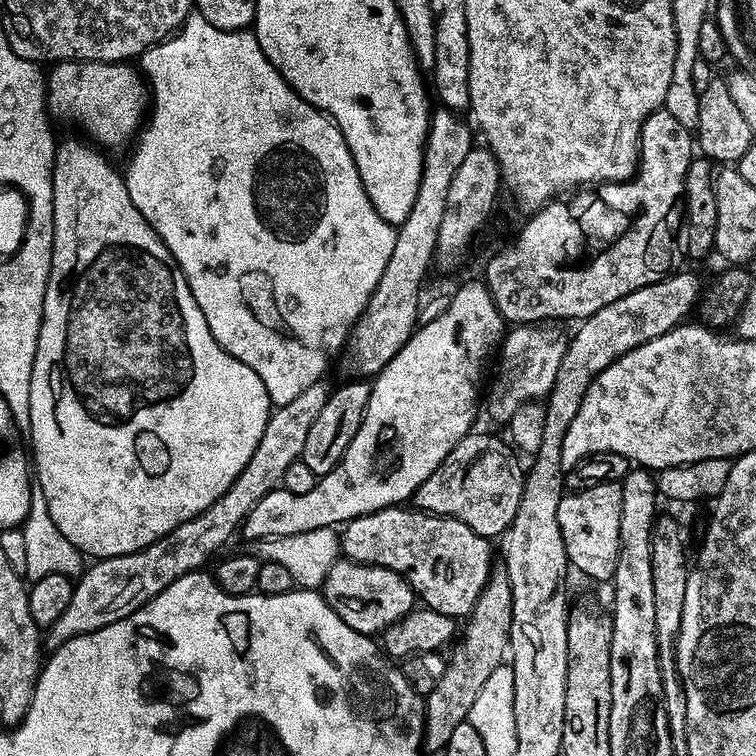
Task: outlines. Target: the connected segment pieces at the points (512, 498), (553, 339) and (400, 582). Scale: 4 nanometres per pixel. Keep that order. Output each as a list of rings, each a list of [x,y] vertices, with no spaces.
[[[473,430],[446,454],[442,466],[418,486],[415,507],[421,512],[454,518],[470,526],[479,536],[503,537],[514,522],[514,514],[518,514],[518,502],[522,502],[525,469],[522,464],[520,468],[519,459],[521,457],[507,439],[499,440],[488,432]]]
[[[517,325],[507,331],[498,350],[498,366],[490,390],[486,392],[486,410],[500,424],[506,424],[518,407],[547,397],[557,377],[558,365],[567,348],[567,337],[554,329],[539,325]]]
[[[347,558],[338,559],[334,566],[330,566],[322,585],[322,595],[325,602],[338,614],[338,618],[342,618],[346,626],[350,626],[350,630],[358,630],[370,637],[397,624],[418,604],[416,593],[394,570],[373,564],[359,564]]]

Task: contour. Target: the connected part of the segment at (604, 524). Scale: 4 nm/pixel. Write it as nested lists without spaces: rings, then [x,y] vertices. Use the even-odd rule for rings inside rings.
[[[599,484],[589,488],[577,488],[569,491],[558,502],[558,530],[562,530],[562,542],[566,546],[569,565],[576,568],[584,576],[589,576],[592,580],[611,581],[616,573],[616,563],[618,562],[618,518],[622,518],[622,490],[619,484]]]

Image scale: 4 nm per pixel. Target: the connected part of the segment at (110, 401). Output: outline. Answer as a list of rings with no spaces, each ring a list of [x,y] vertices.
[[[84,138],[61,139],[56,146],[56,160],[52,164],[54,246],[50,278],[44,295],[38,350],[34,354],[30,374],[30,426],[27,429],[32,435],[30,460],[34,465],[34,480],[42,494],[46,494],[46,506],[50,506],[54,526],[70,538],[81,554],[96,560],[114,558],[118,554],[134,554],[170,534],[174,526],[182,526],[182,522],[202,514],[202,510],[218,502],[218,498],[230,490],[238,474],[242,474],[246,462],[250,462],[250,454],[254,454],[258,442],[262,442],[266,422],[274,411],[272,399],[266,394],[266,386],[262,386],[262,378],[258,378],[246,362],[238,362],[234,354],[218,346],[170,250],[166,250],[162,238],[158,238],[150,222],[138,214],[138,206],[130,202],[130,190],[126,190],[121,169],[116,169],[103,155],[107,156],[96,144]]]

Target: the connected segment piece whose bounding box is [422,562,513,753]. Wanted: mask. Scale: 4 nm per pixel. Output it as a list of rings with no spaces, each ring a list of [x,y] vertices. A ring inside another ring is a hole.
[[[493,563],[486,586],[482,586],[482,594],[478,594],[478,602],[474,602],[472,611],[463,621],[462,635],[455,641],[451,651],[447,653],[442,678],[438,678],[434,690],[430,690],[426,694],[424,742],[422,745],[425,753],[439,753],[443,750],[446,742],[450,742],[450,733],[467,721],[470,706],[474,706],[478,694],[482,694],[482,686],[486,686],[486,682],[493,679],[495,672],[492,671],[503,660],[505,663],[506,653],[509,651],[508,639],[510,638],[512,606],[513,598],[508,569],[504,567],[503,563]]]

